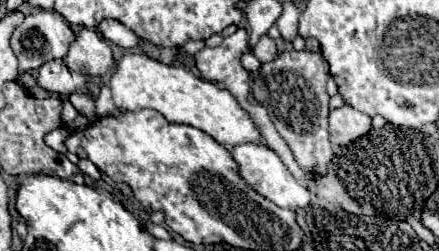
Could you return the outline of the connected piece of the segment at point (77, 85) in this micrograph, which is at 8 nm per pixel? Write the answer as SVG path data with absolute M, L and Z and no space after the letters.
M51 60L47 64L41 66L39 74L37 74L37 84L41 88L45 88L47 92L55 92L55 94L71 94L71 92L91 92L95 98L99 94L99 88L87 80L81 74L71 74L65 66L63 60Z

